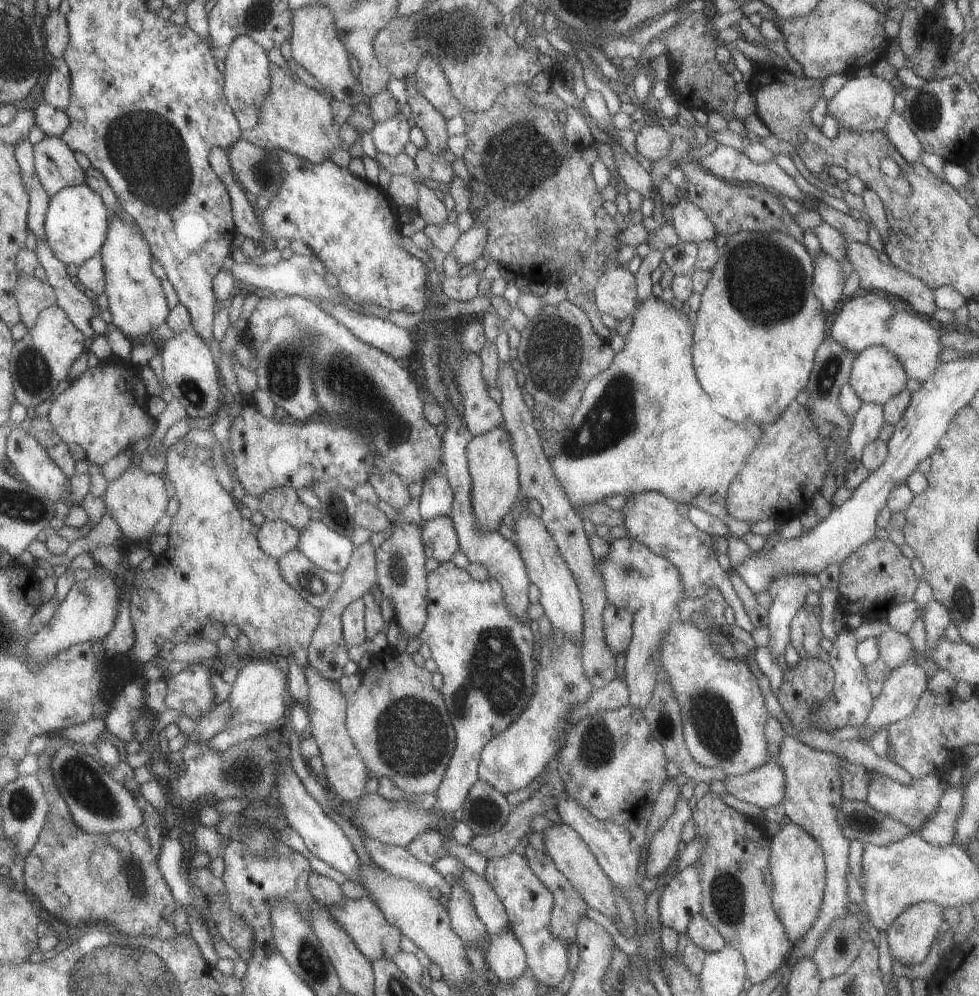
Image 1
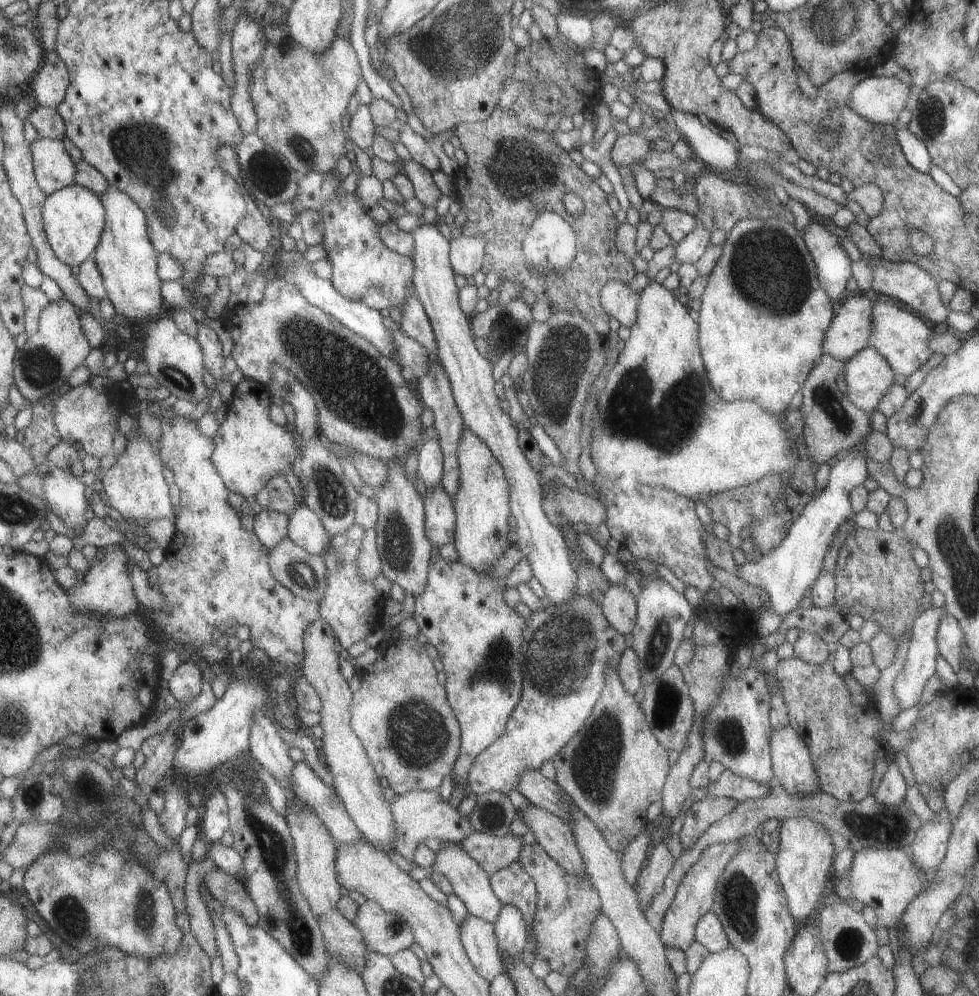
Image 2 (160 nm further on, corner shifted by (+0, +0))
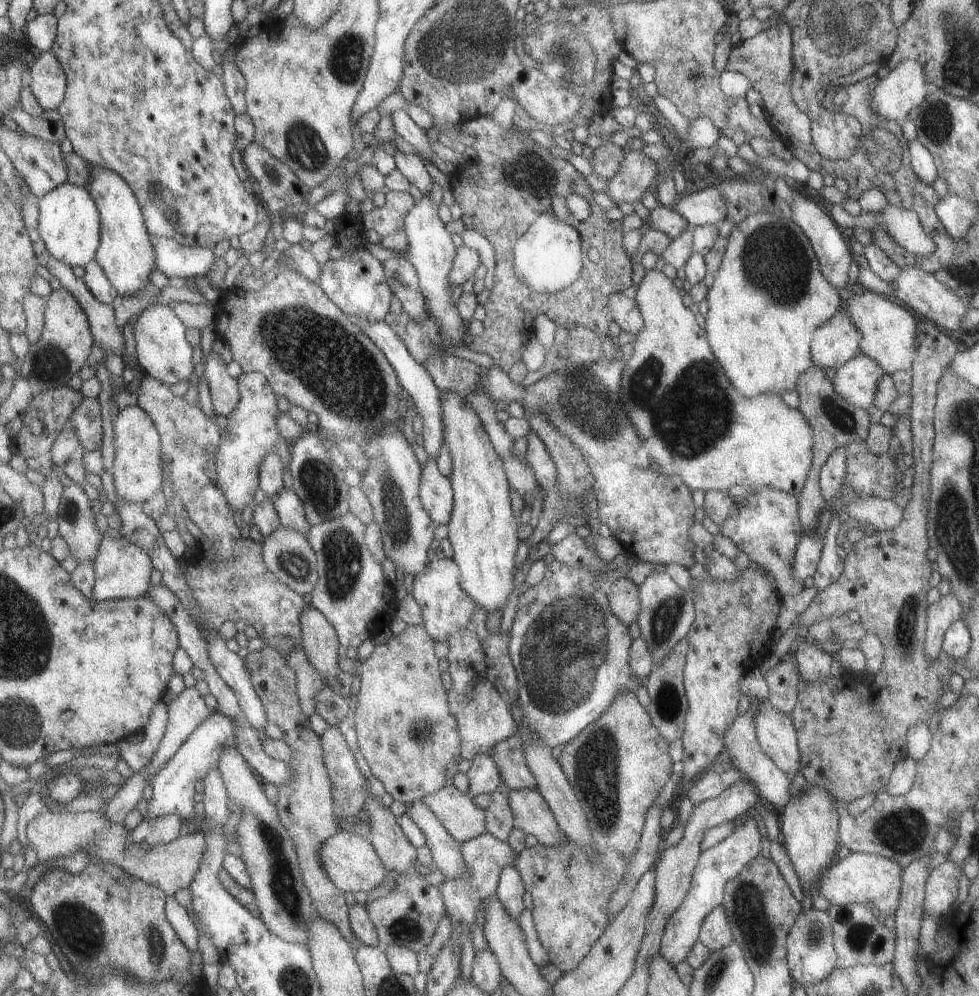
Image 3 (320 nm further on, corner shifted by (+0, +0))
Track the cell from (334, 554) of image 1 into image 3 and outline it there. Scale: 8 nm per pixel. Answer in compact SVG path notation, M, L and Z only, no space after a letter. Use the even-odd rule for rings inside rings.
M283 487L278 493L275 493L275 496L272 496L272 501L283 526L308 533L311 526L306 519L303 501L292 488Z

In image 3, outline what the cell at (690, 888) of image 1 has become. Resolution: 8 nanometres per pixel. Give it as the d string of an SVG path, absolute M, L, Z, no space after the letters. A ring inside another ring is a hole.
M749 817L735 827L729 836L699 853L685 898L667 919L658 948L661 958L664 958L672 967L684 960L693 943L698 940L698 930L705 915L717 905L722 904L725 885L760 854L761 840L759 838L762 834L763 831L757 828L755 820Z

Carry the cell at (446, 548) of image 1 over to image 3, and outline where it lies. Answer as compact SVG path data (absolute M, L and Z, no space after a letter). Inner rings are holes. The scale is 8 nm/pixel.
M429 458L424 467L420 499L437 526L448 526L455 505L455 494L451 478L440 471L436 458Z

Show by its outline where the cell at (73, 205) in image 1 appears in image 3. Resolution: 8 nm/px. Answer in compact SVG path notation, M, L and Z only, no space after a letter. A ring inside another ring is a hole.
M65 182L40 198L38 229L49 252L72 267L86 267L100 248L100 209L86 186Z

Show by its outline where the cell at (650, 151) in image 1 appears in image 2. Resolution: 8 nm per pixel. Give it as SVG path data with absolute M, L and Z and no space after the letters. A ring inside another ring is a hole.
M635 130L629 134L620 134L609 150L609 158L617 166L617 169L621 166L630 167L641 162L653 150L650 147L650 142L639 136Z

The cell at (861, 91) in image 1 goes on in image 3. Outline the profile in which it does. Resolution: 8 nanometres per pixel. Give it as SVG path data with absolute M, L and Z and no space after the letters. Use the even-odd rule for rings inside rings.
M911 58L895 65L885 78L878 79L869 102L877 114L900 125L935 90L936 86L926 82L924 70Z

